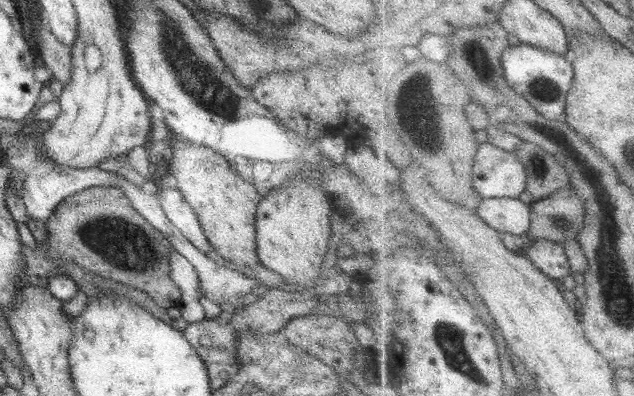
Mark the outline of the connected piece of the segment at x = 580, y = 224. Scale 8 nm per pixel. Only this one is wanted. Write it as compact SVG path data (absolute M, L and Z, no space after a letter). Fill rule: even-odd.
M567 187L554 192L551 197L532 203L532 229L527 236L505 235L503 233L502 237L506 245L515 252L519 252L521 248L528 249L532 241L539 239L553 240L564 244L576 242L585 230L587 213L587 201L579 194L577 188Z

